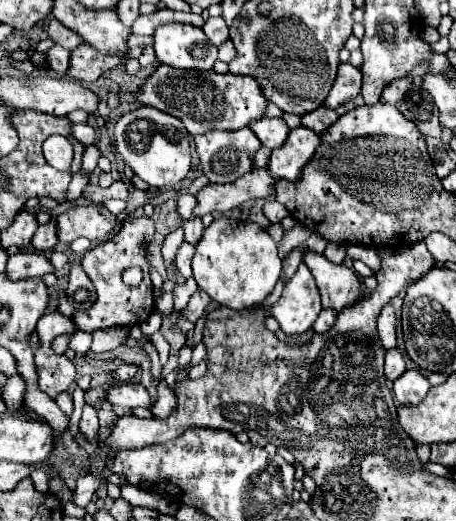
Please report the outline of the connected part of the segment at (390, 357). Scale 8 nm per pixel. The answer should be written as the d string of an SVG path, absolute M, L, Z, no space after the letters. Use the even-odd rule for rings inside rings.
M395 348L395 350L389 350L385 354L385 376L389 380L395 380L399 378L401 374L405 372L405 360L403 360L403 354Z

